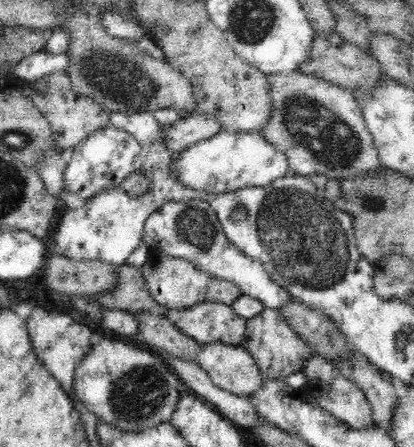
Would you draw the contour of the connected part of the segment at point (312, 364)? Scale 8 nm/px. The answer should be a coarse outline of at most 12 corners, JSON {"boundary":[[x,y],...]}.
{"boundary":[[318,354],[299,391],[361,430],[374,424],[364,392]]}

